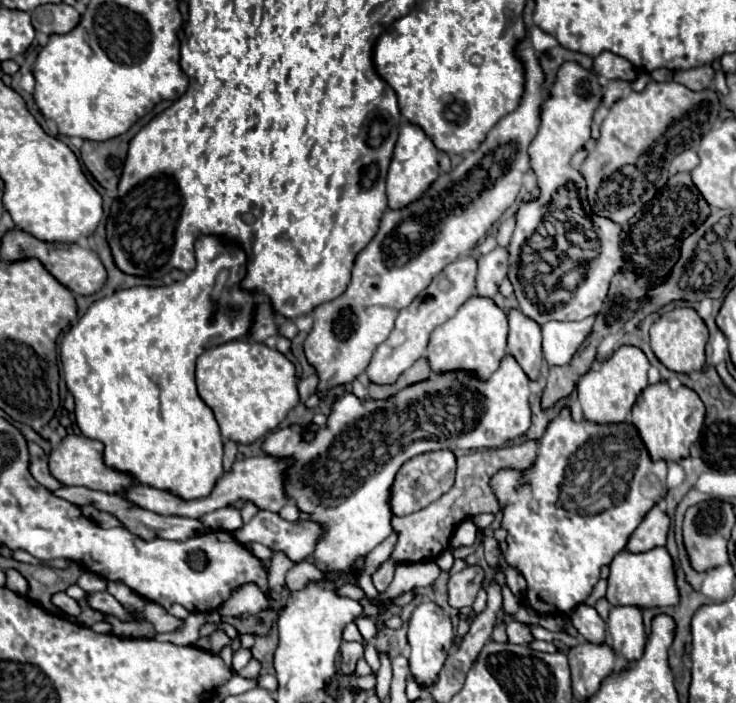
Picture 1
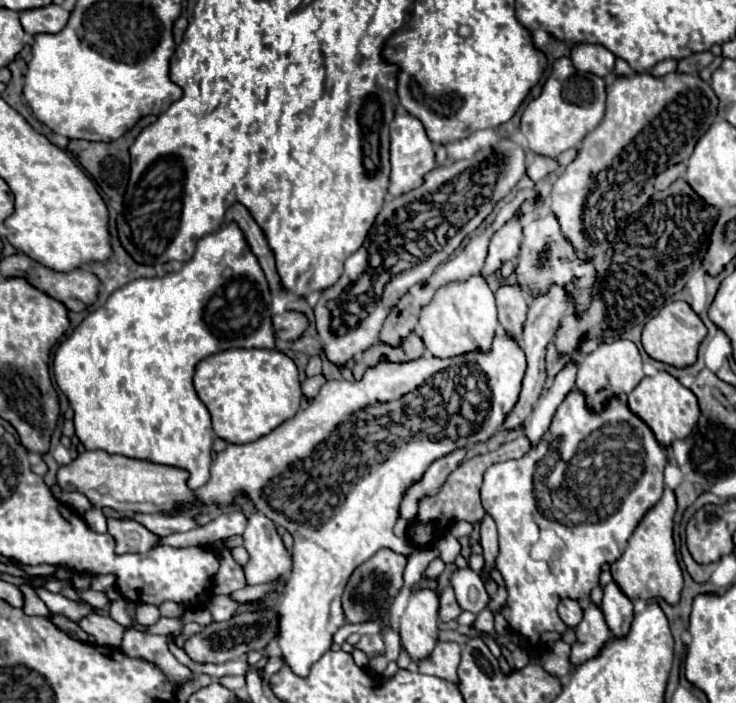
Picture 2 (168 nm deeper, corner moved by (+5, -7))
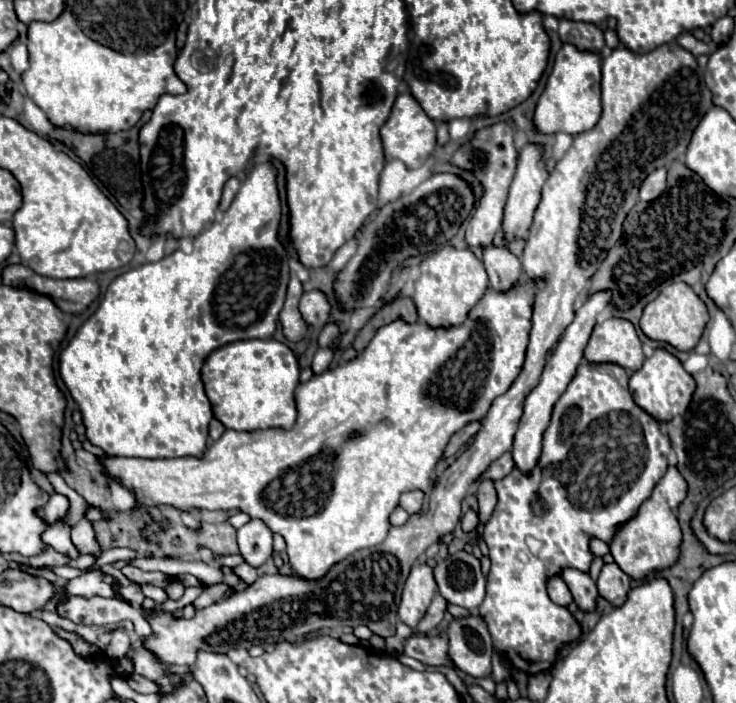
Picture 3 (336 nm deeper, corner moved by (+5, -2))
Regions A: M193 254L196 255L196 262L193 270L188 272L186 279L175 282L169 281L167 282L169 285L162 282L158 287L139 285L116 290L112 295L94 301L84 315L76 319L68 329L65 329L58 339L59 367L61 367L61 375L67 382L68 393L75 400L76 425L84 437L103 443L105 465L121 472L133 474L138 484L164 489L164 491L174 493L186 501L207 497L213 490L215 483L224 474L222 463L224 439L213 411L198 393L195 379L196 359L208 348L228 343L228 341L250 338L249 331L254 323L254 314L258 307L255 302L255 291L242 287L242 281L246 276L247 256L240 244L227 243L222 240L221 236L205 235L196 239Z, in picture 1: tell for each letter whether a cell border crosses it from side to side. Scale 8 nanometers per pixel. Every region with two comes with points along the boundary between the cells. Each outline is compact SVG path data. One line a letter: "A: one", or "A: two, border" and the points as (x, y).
A: one

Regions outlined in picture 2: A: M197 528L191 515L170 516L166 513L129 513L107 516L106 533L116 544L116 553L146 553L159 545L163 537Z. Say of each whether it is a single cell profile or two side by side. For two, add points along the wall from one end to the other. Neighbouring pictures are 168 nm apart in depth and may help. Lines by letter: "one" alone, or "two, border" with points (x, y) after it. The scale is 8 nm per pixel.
A: two, border (128, 514), (145, 525), (162, 537)

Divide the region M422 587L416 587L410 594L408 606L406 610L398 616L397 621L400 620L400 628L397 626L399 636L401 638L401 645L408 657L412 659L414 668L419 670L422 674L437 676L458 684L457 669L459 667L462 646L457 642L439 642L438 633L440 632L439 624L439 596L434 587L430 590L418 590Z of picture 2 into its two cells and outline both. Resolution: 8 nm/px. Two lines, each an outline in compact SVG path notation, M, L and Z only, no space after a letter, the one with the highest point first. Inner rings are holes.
M434 587L418 590L421 588L412 590L406 610L397 618L401 645L413 664L432 656L439 643L439 596Z
M439 642L432 656L414 664L414 668L422 674L437 676L458 684L457 669L462 656L462 646L457 642Z

